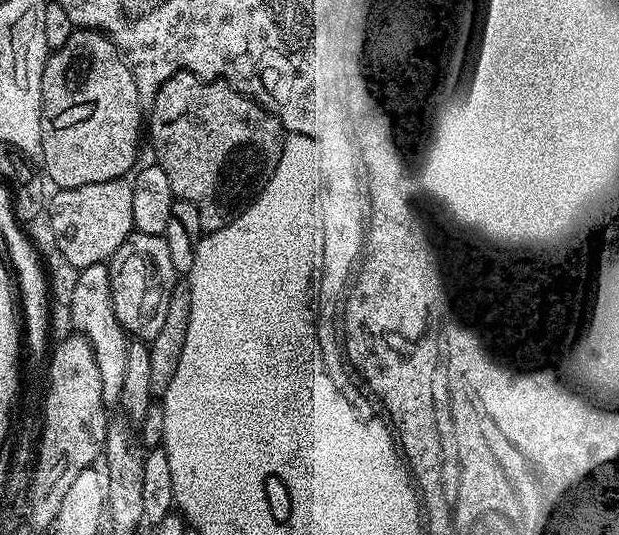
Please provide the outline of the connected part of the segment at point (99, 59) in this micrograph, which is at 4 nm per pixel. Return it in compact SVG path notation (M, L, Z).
M75 30L71 34L71 38L67 38L67 42L63 42L63 46L61 48L54 48L50 51L49 59L46 60L45 69L43 70L43 82L41 83L41 137L43 138L42 165L43 170L45 170L46 174L49 175L49 178L47 177L48 183L50 184L51 182L53 184L57 184L53 186L56 186L58 189L62 189L74 188L75 186L91 186L91 182L107 182L108 180L120 180L128 177L130 173L134 171L133 163L137 160L137 143L139 143L140 140L143 140L143 108L141 112L141 107L143 107L143 101L139 94L139 90L135 86L135 78L131 74L131 70L129 69L128 64L126 64L124 56L122 56L120 50L113 45L112 40L110 40L108 36L92 30Z

